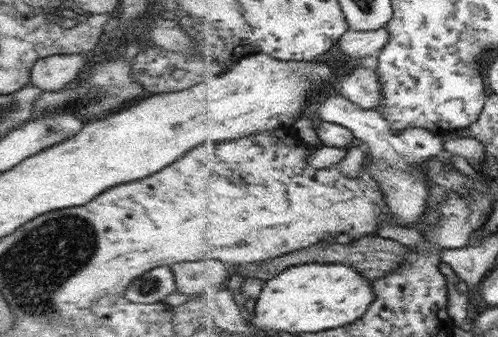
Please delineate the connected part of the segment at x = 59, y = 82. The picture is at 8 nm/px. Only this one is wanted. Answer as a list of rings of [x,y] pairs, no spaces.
[[[57,54],[46,56],[35,62],[31,70],[30,82],[44,91],[56,91],[69,82],[78,79],[87,56],[83,54]]]

